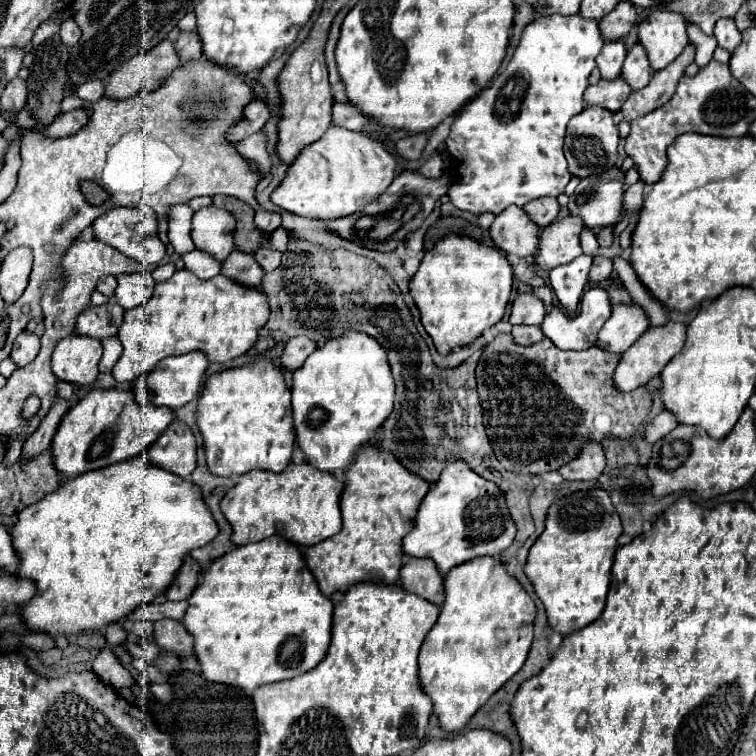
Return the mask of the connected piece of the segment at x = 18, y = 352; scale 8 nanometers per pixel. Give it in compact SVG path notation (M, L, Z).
M22 331L16 337L16 345L10 353L10 359L18 365L18 367L26 367L28 363L32 363L32 359L38 355L40 351L40 339L34 333Z

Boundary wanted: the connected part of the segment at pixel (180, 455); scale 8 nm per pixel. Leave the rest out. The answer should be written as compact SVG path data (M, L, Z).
M174 419L168 429L148 447L152 465L178 477L188 477L196 467L196 439L190 427Z

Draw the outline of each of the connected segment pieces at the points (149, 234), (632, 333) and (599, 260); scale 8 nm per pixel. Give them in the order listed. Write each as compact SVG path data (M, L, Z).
M140 205L136 209L128 209L128 207L116 207L110 209L108 213L100 215L94 223L92 223L92 231L94 237L106 245L110 245L112 249L118 249L122 255L138 261L144 267L154 267L160 265L164 255L166 255L166 247L164 243L158 239L156 235L156 215L152 209Z
M614 305L612 315L598 331L596 347L624 353L648 329L648 317L638 305Z
M594 257L592 269L588 273L590 283L602 283L612 275L612 259L610 257Z

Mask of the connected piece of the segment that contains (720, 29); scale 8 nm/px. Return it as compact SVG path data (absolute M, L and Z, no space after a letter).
M720 19L720 21L716 21L714 37L718 39L718 47L728 49L730 53L732 53L732 51L740 45L740 41L742 41L742 35L740 35L740 31L736 29L736 25L734 25L732 19Z

